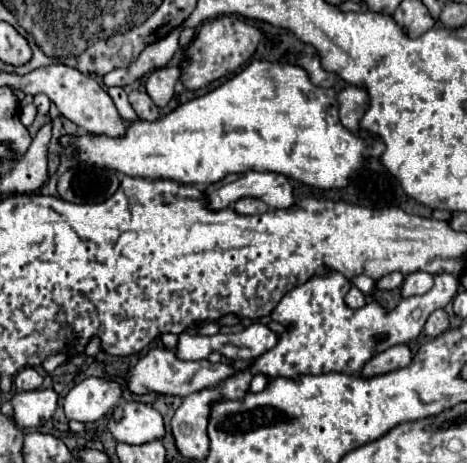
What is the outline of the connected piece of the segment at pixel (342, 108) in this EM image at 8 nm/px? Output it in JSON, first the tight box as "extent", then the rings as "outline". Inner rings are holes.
{"extent":[337,86,367,134],"outline":[[[347,86],[345,90],[339,92],[337,96],[339,100],[339,118],[341,124],[351,130],[353,134],[359,132],[359,120],[367,110],[367,94],[363,88],[357,86]]]}

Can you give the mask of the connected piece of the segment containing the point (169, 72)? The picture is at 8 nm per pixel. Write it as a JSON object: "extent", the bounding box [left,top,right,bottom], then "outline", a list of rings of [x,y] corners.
{"extent":[147,66,181,108],"outline":[[[167,66],[167,68],[157,68],[149,74],[147,78],[147,94],[151,96],[151,100],[163,108],[169,104],[169,100],[173,98],[173,86],[179,80],[181,70],[177,70],[177,66]]]}

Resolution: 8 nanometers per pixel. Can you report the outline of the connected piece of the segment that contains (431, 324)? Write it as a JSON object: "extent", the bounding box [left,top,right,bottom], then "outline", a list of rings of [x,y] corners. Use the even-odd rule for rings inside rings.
{"extent":[425,310,449,338],"outline":[[[435,310],[435,312],[429,316],[427,324],[425,324],[425,334],[435,338],[435,336],[443,334],[447,328],[449,328],[449,316],[447,316],[447,312],[445,312],[445,310]]]}

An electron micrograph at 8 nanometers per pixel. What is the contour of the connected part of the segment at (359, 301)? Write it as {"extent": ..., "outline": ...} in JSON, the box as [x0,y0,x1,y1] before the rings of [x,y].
{"extent":[345,286,365,308],"outline":[[[353,286],[353,288],[347,292],[347,296],[345,296],[345,304],[347,304],[349,308],[361,308],[361,306],[365,306],[365,296],[361,294],[359,288]]]}

